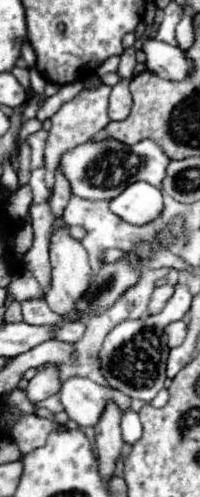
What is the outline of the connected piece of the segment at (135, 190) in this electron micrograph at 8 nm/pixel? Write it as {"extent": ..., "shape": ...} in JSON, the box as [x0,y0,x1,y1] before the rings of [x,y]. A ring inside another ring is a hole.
{"extent":[110,182,162,226],"shape":[[[134,182],[118,198],[110,202],[110,210],[134,226],[144,226],[162,214],[162,190],[146,184]]]}

